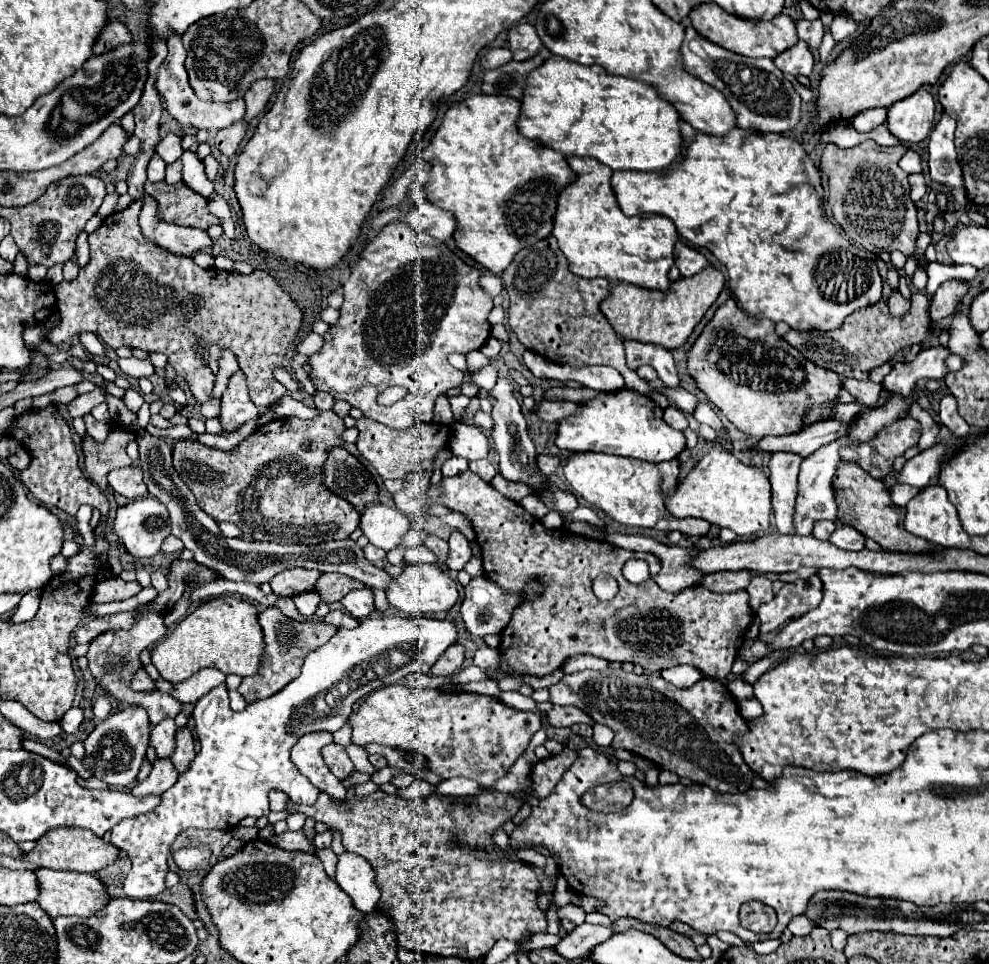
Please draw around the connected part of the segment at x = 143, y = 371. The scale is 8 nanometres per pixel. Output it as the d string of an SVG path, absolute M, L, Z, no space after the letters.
M131 357L131 359L119 359L119 367L121 367L123 373L127 373L131 377L137 377L137 379L151 377L155 373L155 367L151 365L149 359L145 359L145 361L135 359L135 357Z

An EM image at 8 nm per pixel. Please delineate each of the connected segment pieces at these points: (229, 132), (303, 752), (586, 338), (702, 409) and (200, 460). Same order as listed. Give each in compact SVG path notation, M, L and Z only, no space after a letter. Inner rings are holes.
M237 121L235 125L231 125L231 127L227 127L227 129L221 129L221 131L215 135L213 143L215 143L215 147L217 147L223 155L231 157L231 155L235 155L235 151L239 149L239 143L241 143L243 135L245 135L245 125L243 125L241 121Z
M317 731L301 737L297 745L291 749L291 761L297 765L297 769L323 793L329 793L335 799L343 799L347 795L347 789L343 787L341 779L337 779L323 761L321 749L323 745L333 743L333 733Z
M553 235L521 249L501 277L511 299L509 325L529 351L569 367L609 365L623 375L627 389L651 395L663 409L667 407L667 399L653 393L647 381L627 367L623 341L599 311L599 303L609 295L609 281L575 277Z
M699 401L697 407L695 407L695 411L693 411L693 417L695 417L699 423L707 423L707 425L711 425L711 427L713 427L721 437L723 437L723 441L727 443L727 449L731 451L731 441L729 441L727 433L723 431L723 423L721 423L721 419L717 417L717 413L715 413L707 403Z
M319 411L317 419L275 419L257 427L239 447L233 451L211 449L195 439L177 441L173 449L173 465L179 471L181 479L197 497L197 503L207 511L217 523L231 521L245 535L251 535L255 541L273 541L273 543L325 543L331 539L347 539L359 527L359 511L343 501L339 495L327 491L323 483L323 467L327 455L335 447L343 447L345 441L341 433L345 431L343 419L335 411Z

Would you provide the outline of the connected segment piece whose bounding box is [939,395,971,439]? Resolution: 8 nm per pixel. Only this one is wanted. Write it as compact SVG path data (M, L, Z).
M951 395L943 397L941 399L941 405L939 405L939 417L941 417L941 423L959 439L967 437L971 433L971 427L965 423L965 419L957 413L957 403Z

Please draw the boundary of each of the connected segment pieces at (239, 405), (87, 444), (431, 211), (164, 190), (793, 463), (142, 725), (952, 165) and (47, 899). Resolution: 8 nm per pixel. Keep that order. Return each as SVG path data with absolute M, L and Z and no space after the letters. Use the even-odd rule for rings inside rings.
M241 371L229 379L229 387L221 397L221 415L219 421L223 431L237 431L247 421L259 421L259 409L249 397L247 381Z
M117 425L111 427L111 433L107 435L107 441L103 443L97 443L93 441L91 435L85 435L83 437L83 455L85 455L85 469L89 473L89 477L101 487L101 491L105 493L115 493L111 491L111 485L107 485L107 473L111 469L121 469L121 467L129 467L133 461L129 459L129 455L125 453L125 447L129 441L135 441L135 431L131 427L125 427L125 425Z
M421 199L417 205L413 205L407 219L411 221L411 227L415 227L415 231L429 233L439 241L451 241L457 229L453 213L433 205L429 199Z
M167 181L145 183L145 191L159 201L159 217L163 217L163 221L199 229L221 225L221 221L209 213L209 201L191 191L183 181L175 185Z
M773 453L769 461L769 481L773 491L775 525L781 535L795 535L795 497L797 497L797 473L801 457L793 453Z
M131 705L131 707L125 707L123 711L117 711L115 715L107 717L89 733L89 737L83 741L85 757L81 759L81 763L85 765L85 769L89 769L93 773L93 777L97 777L113 787L127 787L137 781L135 777L143 763L147 741L149 741L147 711L143 707Z
M947 113L941 115L939 123L933 127L929 135L929 173L933 181L945 183L955 189L963 189L963 175L961 167L957 163L957 153L953 145L953 133L955 133L955 119Z
M37 869L35 871L39 885L41 885L41 895L37 903L55 919L61 915L77 915L77 917L91 917L107 901L111 901L111 895L105 887L105 883L97 875L89 873L73 873L73 871L53 871L53 869Z

